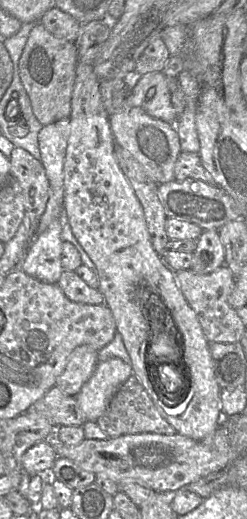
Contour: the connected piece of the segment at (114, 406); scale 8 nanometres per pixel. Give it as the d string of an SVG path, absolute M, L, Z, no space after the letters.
M132 374L118 389L105 412L96 421L109 438L122 435L155 433L173 435L174 427L159 413L151 397L135 374Z

